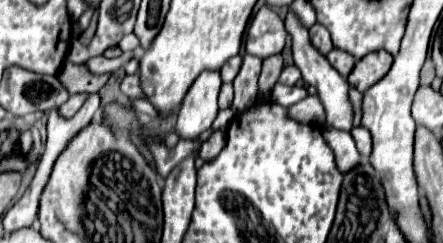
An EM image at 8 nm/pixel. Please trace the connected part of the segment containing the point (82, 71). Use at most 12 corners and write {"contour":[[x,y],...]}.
{"contour":[[66,62],[58,78],[70,94],[92,94],[112,73],[96,76],[84,64]]}

